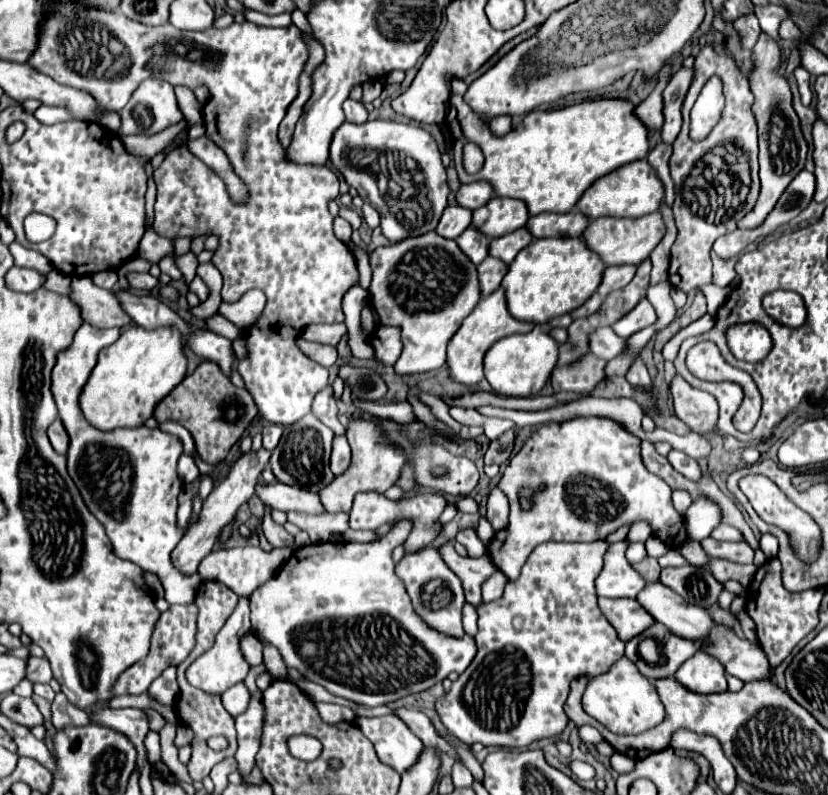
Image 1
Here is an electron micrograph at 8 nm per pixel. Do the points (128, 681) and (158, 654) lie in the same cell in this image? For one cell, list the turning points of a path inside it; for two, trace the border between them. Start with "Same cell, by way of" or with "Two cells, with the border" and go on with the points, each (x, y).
Same cell, by way of (138, 688)

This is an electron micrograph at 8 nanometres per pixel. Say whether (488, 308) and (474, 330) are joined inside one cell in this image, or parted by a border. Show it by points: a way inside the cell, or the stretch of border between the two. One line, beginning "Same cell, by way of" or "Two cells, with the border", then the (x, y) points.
Same cell, by way of (482, 320)

